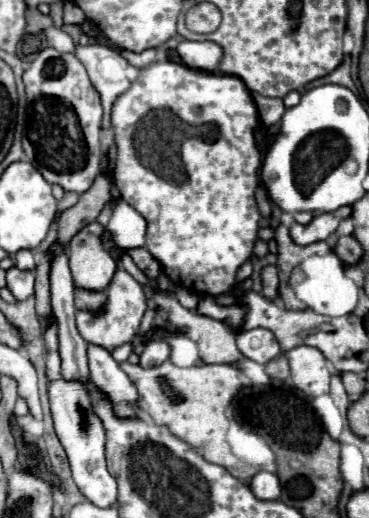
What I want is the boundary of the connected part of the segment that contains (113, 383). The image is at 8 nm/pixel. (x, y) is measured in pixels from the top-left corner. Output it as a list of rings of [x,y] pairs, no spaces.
[[[88,344],[88,366],[92,382],[108,394],[112,404],[116,404],[116,412],[120,412],[120,416],[132,416],[132,412],[136,412],[136,388],[132,388],[132,382],[112,354],[102,346]]]

